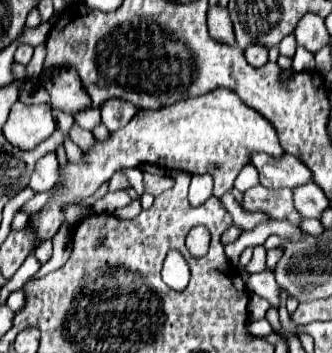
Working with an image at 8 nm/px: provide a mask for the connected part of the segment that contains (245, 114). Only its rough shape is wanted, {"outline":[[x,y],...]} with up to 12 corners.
{"outline":[[219,88],[159,110],[63,166],[29,222],[53,238],[65,204],[141,162],[231,190],[253,152],[285,154],[275,128]]}

